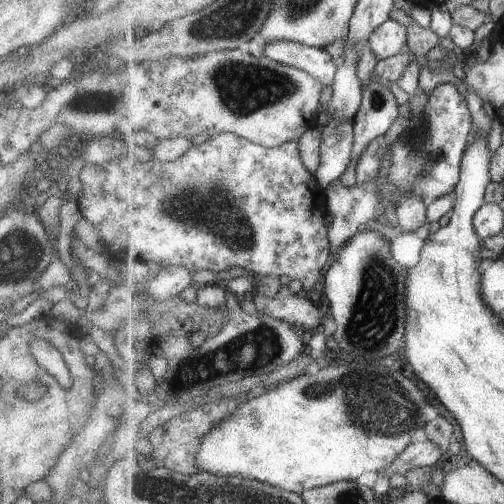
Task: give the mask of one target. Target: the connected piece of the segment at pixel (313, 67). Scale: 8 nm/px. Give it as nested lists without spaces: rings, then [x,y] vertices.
[[[293,40],[265,43],[263,54],[281,64],[307,70],[309,74],[319,78],[323,86],[332,86],[339,68],[339,62],[335,62],[335,58],[326,50]]]

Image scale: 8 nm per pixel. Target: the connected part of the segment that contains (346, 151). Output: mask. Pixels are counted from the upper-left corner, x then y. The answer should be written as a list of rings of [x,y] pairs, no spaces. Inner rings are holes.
[[[337,120],[328,121],[318,140],[319,168],[315,171],[315,179],[327,189],[331,182],[336,182],[347,170],[353,158],[354,124],[343,124]]]

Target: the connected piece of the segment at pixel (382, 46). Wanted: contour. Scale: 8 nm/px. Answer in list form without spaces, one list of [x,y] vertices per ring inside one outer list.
[[[387,20],[371,34],[368,51],[375,54],[379,60],[401,54],[407,49],[408,30],[397,20]]]

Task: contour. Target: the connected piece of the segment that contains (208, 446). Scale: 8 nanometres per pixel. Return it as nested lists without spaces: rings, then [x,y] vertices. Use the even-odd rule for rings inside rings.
[[[339,362],[335,366],[318,366],[312,372],[308,372],[305,375],[295,377],[293,380],[285,383],[281,387],[275,387],[273,390],[269,390],[266,394],[261,394],[257,398],[251,398],[251,400],[245,399],[243,404],[239,404],[239,408],[229,414],[227,418],[219,420],[213,430],[203,438],[201,442],[201,450],[199,454],[196,454],[196,464],[203,471],[207,471],[212,475],[218,475],[223,477],[235,477],[239,476],[251,476],[259,482],[265,482],[271,486],[281,488],[289,492],[301,492],[310,488],[321,488],[335,482],[341,482],[342,480],[352,480],[359,478],[361,474],[365,472],[381,472],[383,469],[389,467],[398,456],[402,455],[407,448],[411,446],[411,440],[413,440],[413,434],[415,430],[425,429],[425,418],[422,413],[423,405],[426,405],[425,394],[419,390],[419,386],[409,380],[405,374],[401,372],[369,372],[369,370],[363,370],[363,368],[353,368],[351,364],[347,366],[347,362]]]

